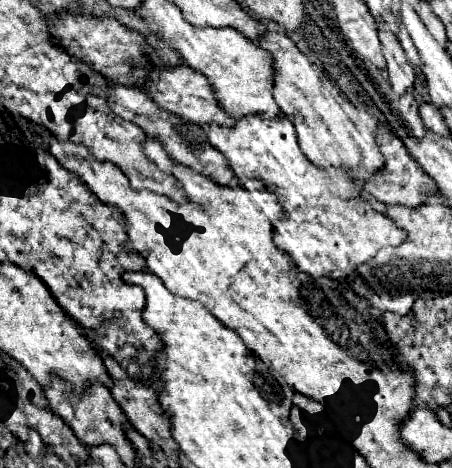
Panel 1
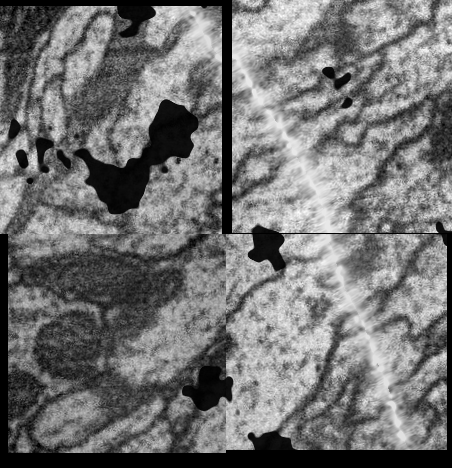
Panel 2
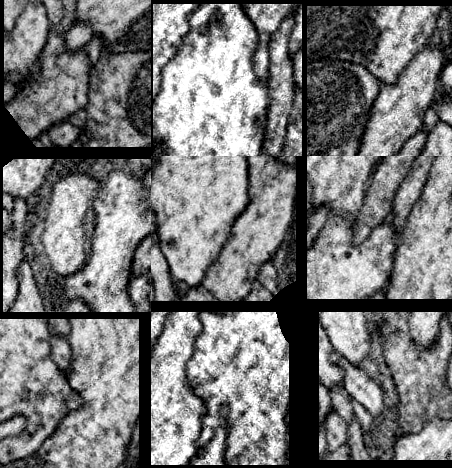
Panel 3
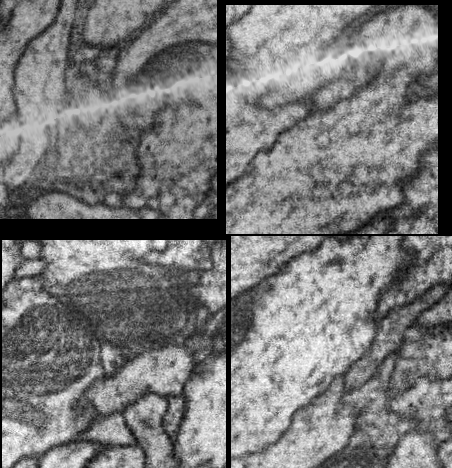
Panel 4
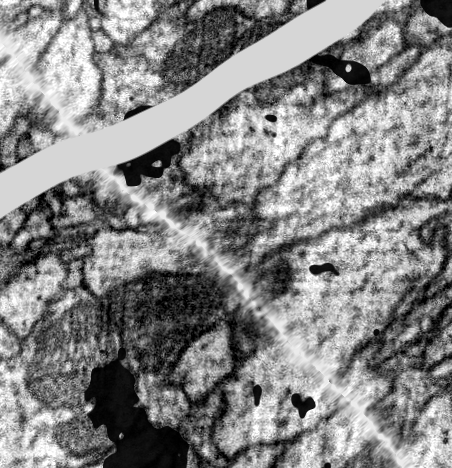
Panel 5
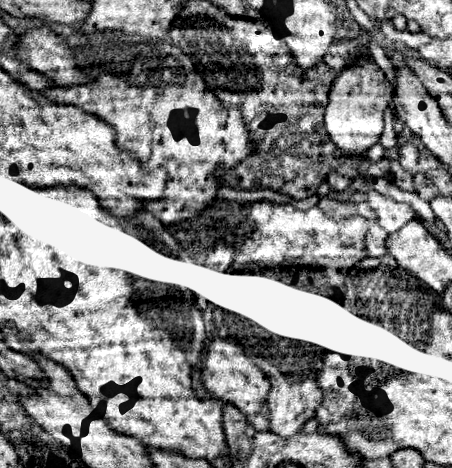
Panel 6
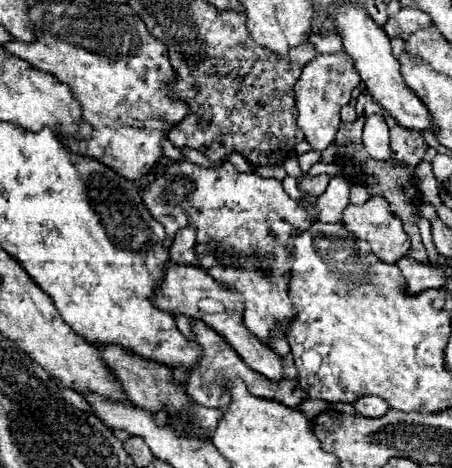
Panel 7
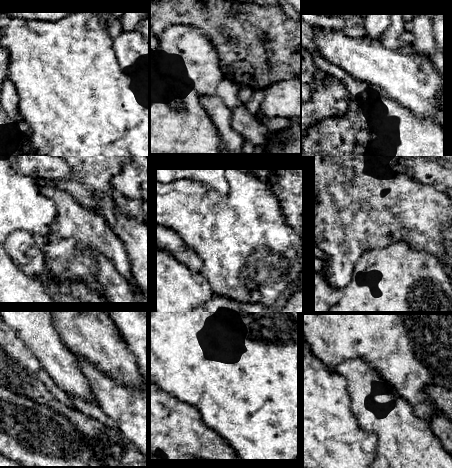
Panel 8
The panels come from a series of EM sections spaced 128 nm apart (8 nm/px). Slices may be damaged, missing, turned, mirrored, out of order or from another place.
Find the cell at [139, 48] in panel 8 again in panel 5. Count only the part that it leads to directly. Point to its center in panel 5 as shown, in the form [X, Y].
[2, 343]

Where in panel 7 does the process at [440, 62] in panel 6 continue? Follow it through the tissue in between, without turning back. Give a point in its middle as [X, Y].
[400, 26]

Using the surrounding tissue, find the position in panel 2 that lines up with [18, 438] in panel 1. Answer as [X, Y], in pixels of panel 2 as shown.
[435, 407]

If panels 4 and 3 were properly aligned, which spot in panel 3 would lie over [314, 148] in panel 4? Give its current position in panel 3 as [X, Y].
[436, 222]

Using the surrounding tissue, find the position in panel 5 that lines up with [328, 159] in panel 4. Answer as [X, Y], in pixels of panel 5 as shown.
[357, 159]

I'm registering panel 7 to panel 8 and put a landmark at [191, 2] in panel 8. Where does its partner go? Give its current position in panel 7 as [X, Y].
[424, 214]

